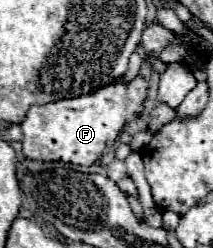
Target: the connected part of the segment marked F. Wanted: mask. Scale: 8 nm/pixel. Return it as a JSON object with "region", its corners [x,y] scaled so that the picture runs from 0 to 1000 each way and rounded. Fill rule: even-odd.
{"region":[[[657,302],[620,327],[582,310],[535,319],[460,367],[366,383],[338,399],[282,399],[216,423],[160,423],[131,440],[122,480],[94,496],[113,536],[113,625],[150,649],[291,649],[347,665],[441,665],[535,601],[535,577],[582,504],[676,456],[676,407],[695,391],[695,327]]]}

